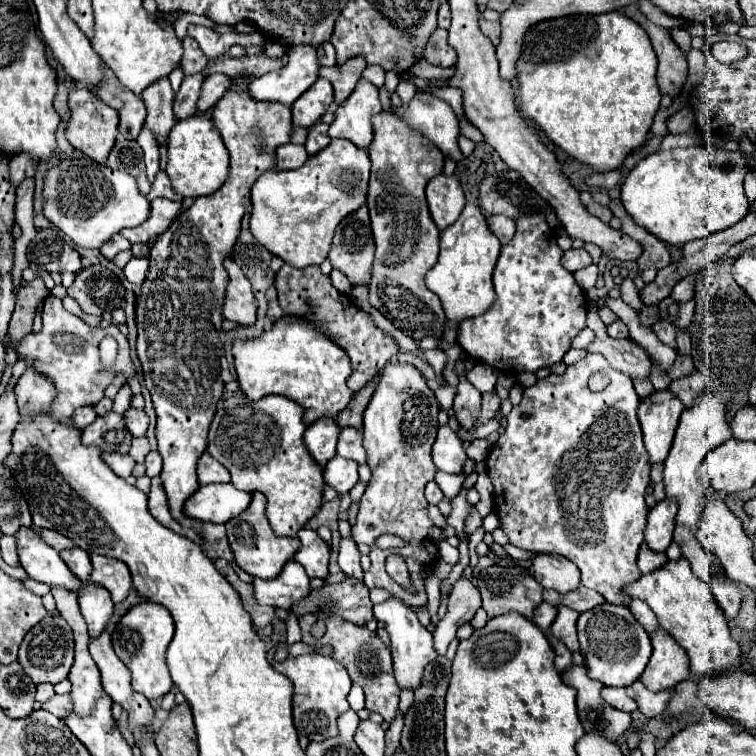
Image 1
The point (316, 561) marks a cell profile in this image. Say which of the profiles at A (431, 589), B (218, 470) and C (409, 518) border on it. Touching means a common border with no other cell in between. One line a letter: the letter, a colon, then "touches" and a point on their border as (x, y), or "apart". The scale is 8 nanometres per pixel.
A: apart
B: apart
C: apart

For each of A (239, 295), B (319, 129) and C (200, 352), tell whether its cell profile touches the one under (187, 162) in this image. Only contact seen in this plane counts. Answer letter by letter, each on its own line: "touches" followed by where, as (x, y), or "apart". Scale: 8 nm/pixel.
A: apart
B: apart
C: touches (228, 155)

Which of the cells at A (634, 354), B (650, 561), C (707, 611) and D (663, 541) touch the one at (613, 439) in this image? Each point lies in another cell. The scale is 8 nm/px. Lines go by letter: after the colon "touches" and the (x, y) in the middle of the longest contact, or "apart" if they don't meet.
A: touches (611, 365)
B: touches (636, 559)
C: touches (627, 585)
D: touches (645, 527)

